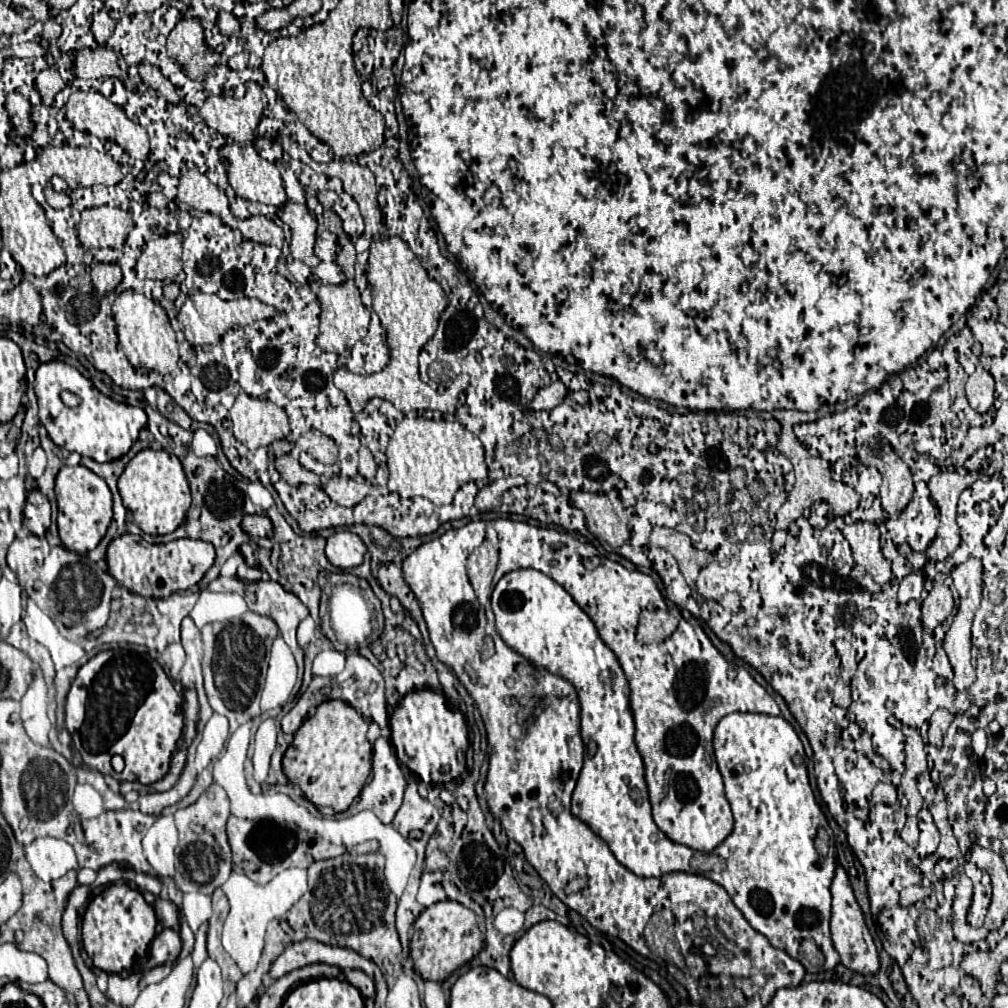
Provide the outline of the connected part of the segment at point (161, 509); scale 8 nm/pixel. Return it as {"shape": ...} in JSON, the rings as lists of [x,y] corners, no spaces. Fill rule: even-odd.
{"shape":[[[141,450],[131,462],[125,466],[119,476],[123,506],[131,512],[131,520],[147,534],[169,534],[177,526],[183,524],[185,512],[191,504],[191,492],[187,486],[187,478],[177,456],[165,450]]]}

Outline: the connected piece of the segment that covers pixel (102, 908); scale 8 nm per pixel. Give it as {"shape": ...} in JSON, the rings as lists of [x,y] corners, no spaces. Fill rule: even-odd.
{"shape":[[[113,884],[89,902],[81,918],[83,948],[93,960],[93,966],[109,974],[119,974],[133,968],[137,964],[137,958],[147,952],[149,942],[155,936],[155,926],[157,918],[153,906],[145,902],[141,892],[129,884]]]}

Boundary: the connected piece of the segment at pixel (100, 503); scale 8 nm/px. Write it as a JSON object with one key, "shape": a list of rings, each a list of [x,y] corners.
{"shape":[[[81,464],[75,468],[63,466],[55,478],[55,494],[57,494],[57,508],[59,508],[57,528],[59,528],[61,544],[77,554],[85,554],[93,550],[105,536],[113,516],[111,510],[113,500],[111,500],[109,486],[103,482],[103,478],[99,478],[95,472],[91,472]]]}

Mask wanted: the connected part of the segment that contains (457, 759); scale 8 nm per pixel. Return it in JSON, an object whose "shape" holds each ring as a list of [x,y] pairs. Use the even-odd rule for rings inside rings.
{"shape":[[[435,690],[409,692],[393,712],[389,720],[391,744],[401,764],[405,764],[427,786],[447,784],[466,770],[465,754],[469,748],[469,736],[465,718],[455,704]]]}

